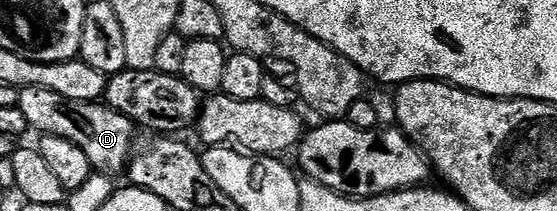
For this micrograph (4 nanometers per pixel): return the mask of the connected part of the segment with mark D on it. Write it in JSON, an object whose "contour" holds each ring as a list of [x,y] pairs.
{"contour":[[[25,86],[20,90],[20,111],[26,116],[29,127],[37,130],[37,135],[53,134],[70,140],[82,153],[90,159],[93,171],[109,176],[123,175],[127,171],[133,157],[132,130],[134,123],[117,110],[100,102],[75,102],[58,92],[50,92],[46,88]]]}

